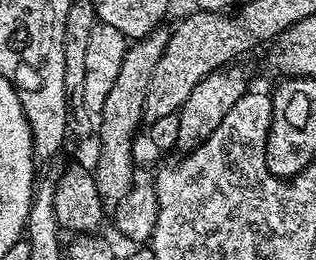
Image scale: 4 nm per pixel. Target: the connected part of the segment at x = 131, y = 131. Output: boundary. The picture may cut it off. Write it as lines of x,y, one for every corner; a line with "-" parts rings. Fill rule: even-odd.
157,27
145,37
133,40
129,44
126,55
122,59
122,67
118,70
118,79
114,79
114,88
110,95
106,95
106,103
98,114
98,133
100,129
100,154
94,164
94,176
98,183
98,195
102,197
105,210
115,211
118,203
126,199
126,195
132,190
134,178
132,178
132,140
136,137
136,128
144,121
144,104
146,103
146,91
150,87
150,75
154,75
154,67
158,67
158,59
162,51
166,51
169,30

